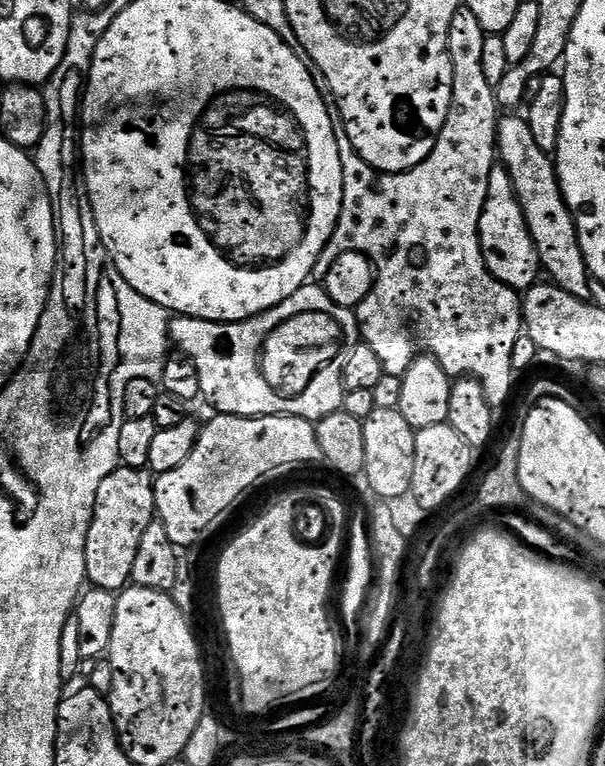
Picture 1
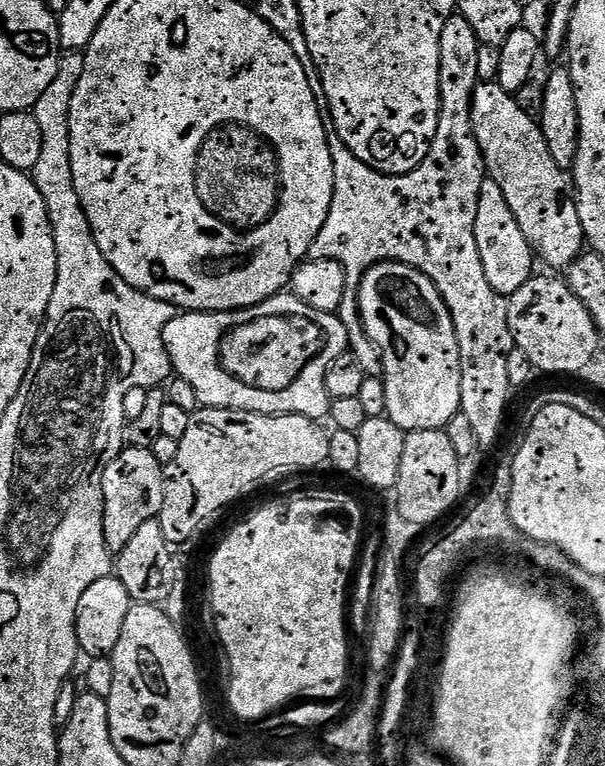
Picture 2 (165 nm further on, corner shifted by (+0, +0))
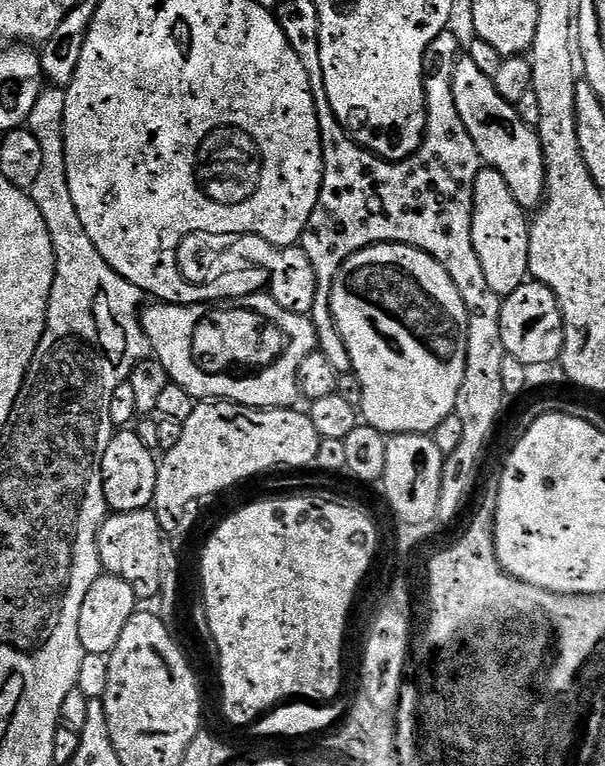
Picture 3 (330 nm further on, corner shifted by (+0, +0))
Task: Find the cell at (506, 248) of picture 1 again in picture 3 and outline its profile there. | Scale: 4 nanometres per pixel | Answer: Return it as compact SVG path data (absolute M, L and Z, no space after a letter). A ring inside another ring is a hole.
M481 167L474 182L474 206L472 207L472 237L478 262L482 262L482 274L486 274L486 283L490 290L502 298L514 294L518 286L529 279L528 259L530 258L529 217L526 210L510 194L506 178L498 170Z

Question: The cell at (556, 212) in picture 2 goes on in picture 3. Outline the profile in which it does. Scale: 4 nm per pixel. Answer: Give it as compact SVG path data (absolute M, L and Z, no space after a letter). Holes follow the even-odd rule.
M467 54L461 55L454 70L454 103L458 106L462 122L466 122L466 130L470 130L470 138L474 138L474 146L481 161L506 178L510 194L514 194L525 210L539 209L544 202L546 186L546 166L540 135L536 133L535 127L519 117L515 104L506 102L506 98L498 94L492 77L482 74L474 58Z

